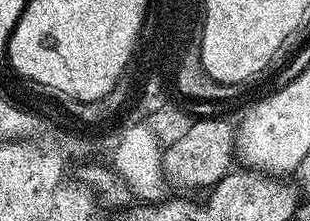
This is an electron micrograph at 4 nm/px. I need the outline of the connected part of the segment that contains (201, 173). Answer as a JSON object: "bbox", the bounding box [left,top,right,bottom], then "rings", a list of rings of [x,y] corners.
{"bbox":[162,118,236,192],"rings":[[[202,118],[199,120],[199,122],[192,123],[191,126],[187,128],[186,134],[180,135],[178,139],[177,137],[175,137],[173,141],[171,141],[170,145],[167,146],[165,150],[163,150],[162,152],[162,175],[171,187],[179,186],[179,188],[182,189],[179,191],[190,192],[186,190],[202,190],[202,189],[203,189],[202,191],[205,191],[207,188],[213,188],[217,186],[219,180],[222,179],[224,175],[231,173],[232,165],[230,166],[230,158],[232,162],[232,157],[235,155],[235,152],[236,152],[235,127],[233,125],[229,126],[229,124],[226,123],[225,120],[222,118]]]}

